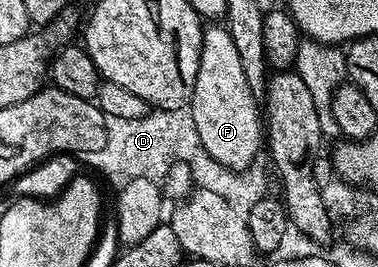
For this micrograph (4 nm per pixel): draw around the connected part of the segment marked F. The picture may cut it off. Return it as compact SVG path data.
M217 26L206 27L201 33L201 61L191 101L191 123L197 131L196 143L211 159L223 168L244 170L258 159L257 151L262 151L263 114L247 86L239 50L231 42L229 29L213 27Z

